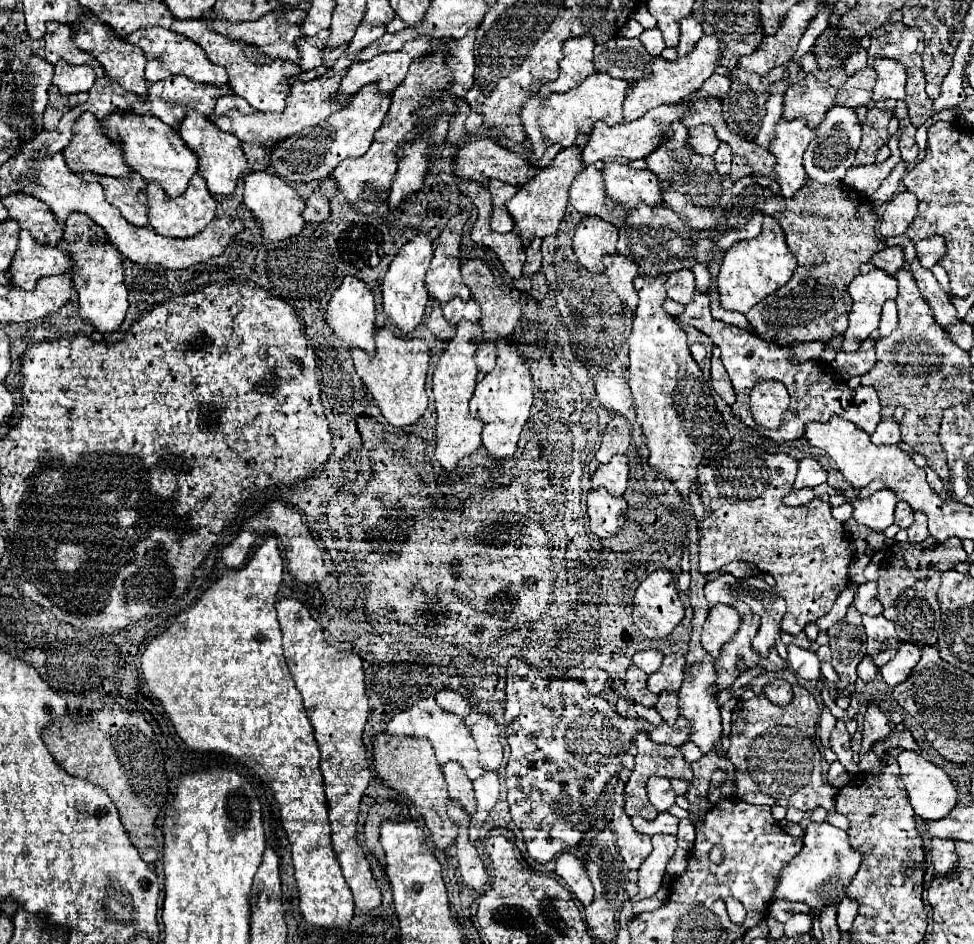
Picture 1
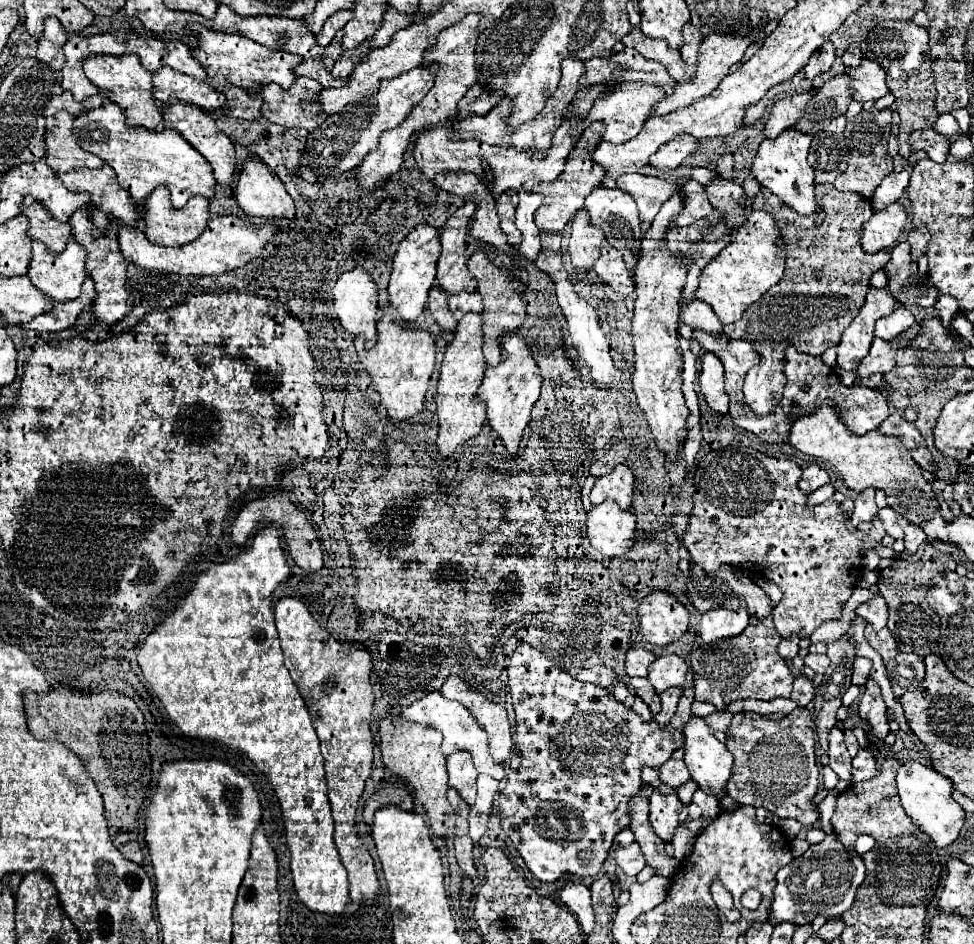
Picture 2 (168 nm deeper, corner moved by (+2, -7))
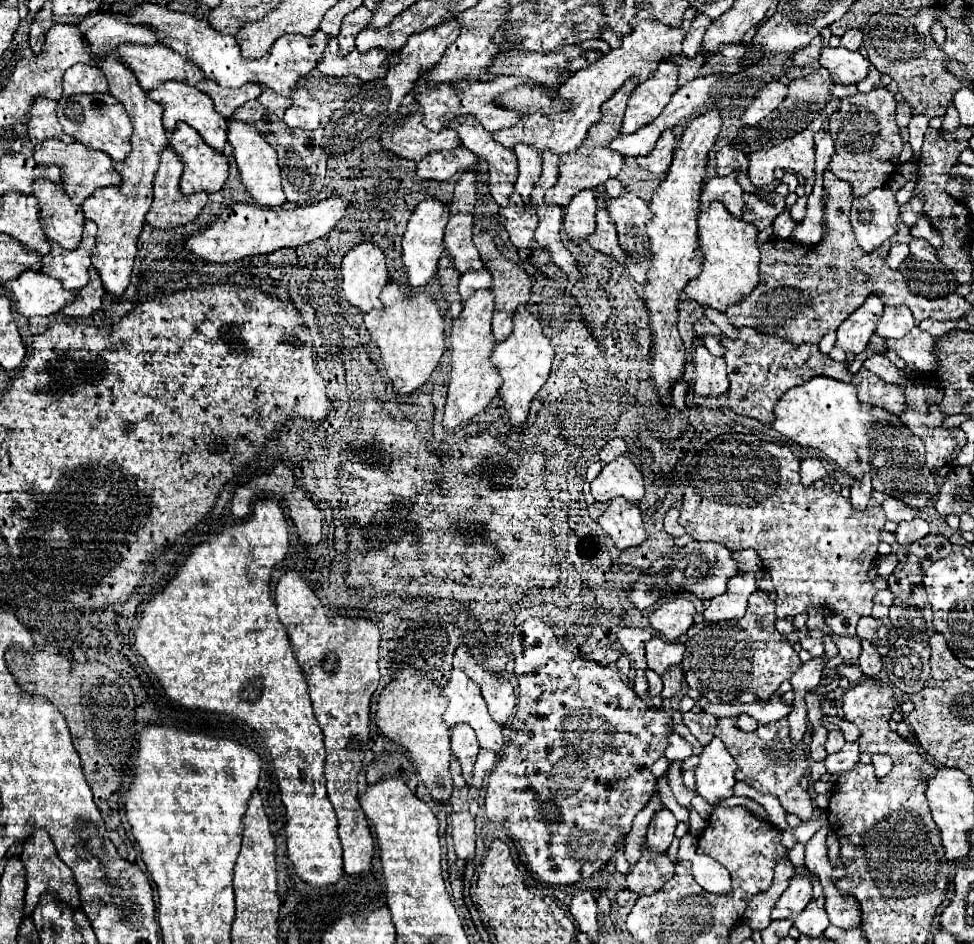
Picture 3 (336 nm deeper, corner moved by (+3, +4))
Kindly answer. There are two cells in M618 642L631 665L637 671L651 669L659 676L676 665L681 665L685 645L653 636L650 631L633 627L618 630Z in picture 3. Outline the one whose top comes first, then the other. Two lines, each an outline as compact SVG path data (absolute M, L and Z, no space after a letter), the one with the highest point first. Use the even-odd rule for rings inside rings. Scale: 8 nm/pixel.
M623 627L618 630L618 642L621 645L631 665L637 671L645 671L647 662L645 659L645 648L648 640L653 636L650 631L633 627Z
M652 636L645 648L647 668L659 676L676 665L681 665L685 645L680 642L667 641L663 637Z

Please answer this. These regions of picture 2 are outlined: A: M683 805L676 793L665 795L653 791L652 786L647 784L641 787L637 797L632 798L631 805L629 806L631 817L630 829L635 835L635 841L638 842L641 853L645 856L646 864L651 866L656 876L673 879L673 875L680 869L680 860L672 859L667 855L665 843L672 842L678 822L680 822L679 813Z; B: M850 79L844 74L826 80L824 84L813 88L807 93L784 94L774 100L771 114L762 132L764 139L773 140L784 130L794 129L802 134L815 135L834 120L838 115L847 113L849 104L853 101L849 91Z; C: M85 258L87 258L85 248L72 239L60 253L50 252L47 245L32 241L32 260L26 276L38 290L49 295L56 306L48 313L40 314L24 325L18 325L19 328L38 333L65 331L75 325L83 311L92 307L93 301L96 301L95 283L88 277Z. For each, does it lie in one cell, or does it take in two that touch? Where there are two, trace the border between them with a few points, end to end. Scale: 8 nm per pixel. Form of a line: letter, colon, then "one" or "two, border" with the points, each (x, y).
A: two, border (654, 791), (648, 796), (648, 821), (652, 831), (664, 843)
B: two, border (812, 91), (805, 108), (790, 128)
C: two, border (88, 277), (82, 283), (80, 293), (76, 297), (56, 303)

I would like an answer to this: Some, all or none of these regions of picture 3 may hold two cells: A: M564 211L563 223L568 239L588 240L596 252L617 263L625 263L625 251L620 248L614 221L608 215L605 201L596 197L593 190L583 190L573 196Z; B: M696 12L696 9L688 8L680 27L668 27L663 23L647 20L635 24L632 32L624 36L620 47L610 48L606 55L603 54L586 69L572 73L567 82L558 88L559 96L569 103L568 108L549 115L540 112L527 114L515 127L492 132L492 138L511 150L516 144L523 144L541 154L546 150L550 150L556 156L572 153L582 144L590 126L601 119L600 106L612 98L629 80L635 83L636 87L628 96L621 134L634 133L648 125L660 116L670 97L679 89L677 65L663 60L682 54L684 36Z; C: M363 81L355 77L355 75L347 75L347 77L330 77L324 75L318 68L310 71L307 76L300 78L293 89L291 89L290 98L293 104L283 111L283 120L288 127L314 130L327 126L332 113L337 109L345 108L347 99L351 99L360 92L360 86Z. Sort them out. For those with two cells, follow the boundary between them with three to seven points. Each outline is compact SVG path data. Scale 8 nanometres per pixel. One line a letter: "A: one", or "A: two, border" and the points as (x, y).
A: two, border (598, 198), (596, 200), (595, 229), (588, 239)
B: two, border (662, 62), (649, 76), (636, 84)
C: one

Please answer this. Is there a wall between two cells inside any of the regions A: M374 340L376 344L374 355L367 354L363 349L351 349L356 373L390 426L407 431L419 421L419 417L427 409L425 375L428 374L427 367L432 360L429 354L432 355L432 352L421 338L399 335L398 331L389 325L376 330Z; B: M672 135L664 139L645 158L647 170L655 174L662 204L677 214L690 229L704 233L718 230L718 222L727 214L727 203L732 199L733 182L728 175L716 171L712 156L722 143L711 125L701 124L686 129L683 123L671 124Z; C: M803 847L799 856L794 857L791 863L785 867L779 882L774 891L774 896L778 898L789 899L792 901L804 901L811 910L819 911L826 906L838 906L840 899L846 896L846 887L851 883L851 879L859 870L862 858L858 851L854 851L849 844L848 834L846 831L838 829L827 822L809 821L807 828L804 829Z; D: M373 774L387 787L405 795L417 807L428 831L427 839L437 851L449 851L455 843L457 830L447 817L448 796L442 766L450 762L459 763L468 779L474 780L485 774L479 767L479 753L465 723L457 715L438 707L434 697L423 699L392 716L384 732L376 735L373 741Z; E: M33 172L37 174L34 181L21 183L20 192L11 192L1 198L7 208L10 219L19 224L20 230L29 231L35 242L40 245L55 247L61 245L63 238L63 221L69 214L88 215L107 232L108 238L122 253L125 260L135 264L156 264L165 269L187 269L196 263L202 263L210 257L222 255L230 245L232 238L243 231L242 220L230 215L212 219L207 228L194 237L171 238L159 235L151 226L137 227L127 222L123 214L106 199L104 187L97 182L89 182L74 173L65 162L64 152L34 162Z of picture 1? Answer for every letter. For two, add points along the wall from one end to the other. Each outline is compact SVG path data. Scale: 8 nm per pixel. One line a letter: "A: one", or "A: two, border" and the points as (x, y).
A: one
B: two, border (688, 129), (688, 138), (691, 146), (699, 153), (711, 156)
C: one
D: two, border (384, 731), (395, 737), (423, 737), (431, 746), (435, 760), (441, 766)
E: two, border (20, 192), (33, 194), (42, 200), (55, 216), (62, 221)

